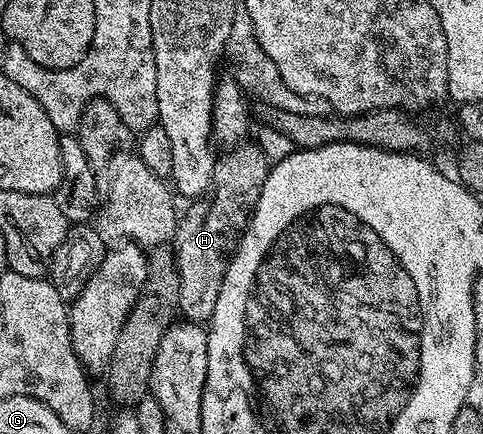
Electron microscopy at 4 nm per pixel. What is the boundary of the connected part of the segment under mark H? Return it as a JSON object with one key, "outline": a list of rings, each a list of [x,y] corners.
{"outline":[[[244,142],[228,148],[215,162],[211,186],[205,193],[205,198],[194,201],[195,204],[187,213],[182,213],[175,229],[173,251],[177,270],[179,271],[179,311],[178,315],[187,322],[210,321],[213,310],[217,306],[217,294],[221,294],[221,282],[227,273],[227,264],[235,251],[239,238],[247,228],[254,212],[261,190],[267,181],[269,163],[267,156],[255,142]]]}

